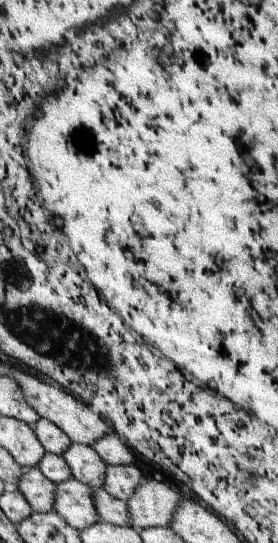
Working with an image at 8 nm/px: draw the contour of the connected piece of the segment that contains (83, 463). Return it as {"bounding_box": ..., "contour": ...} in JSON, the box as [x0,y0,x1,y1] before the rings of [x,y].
{"bounding_box":[61,443,108,489],"contour":[[[72,443],[63,452],[61,458],[69,466],[73,479],[83,482],[91,489],[103,487],[105,470],[107,470],[108,465],[101,460],[101,456],[91,446],[82,443]]]}

